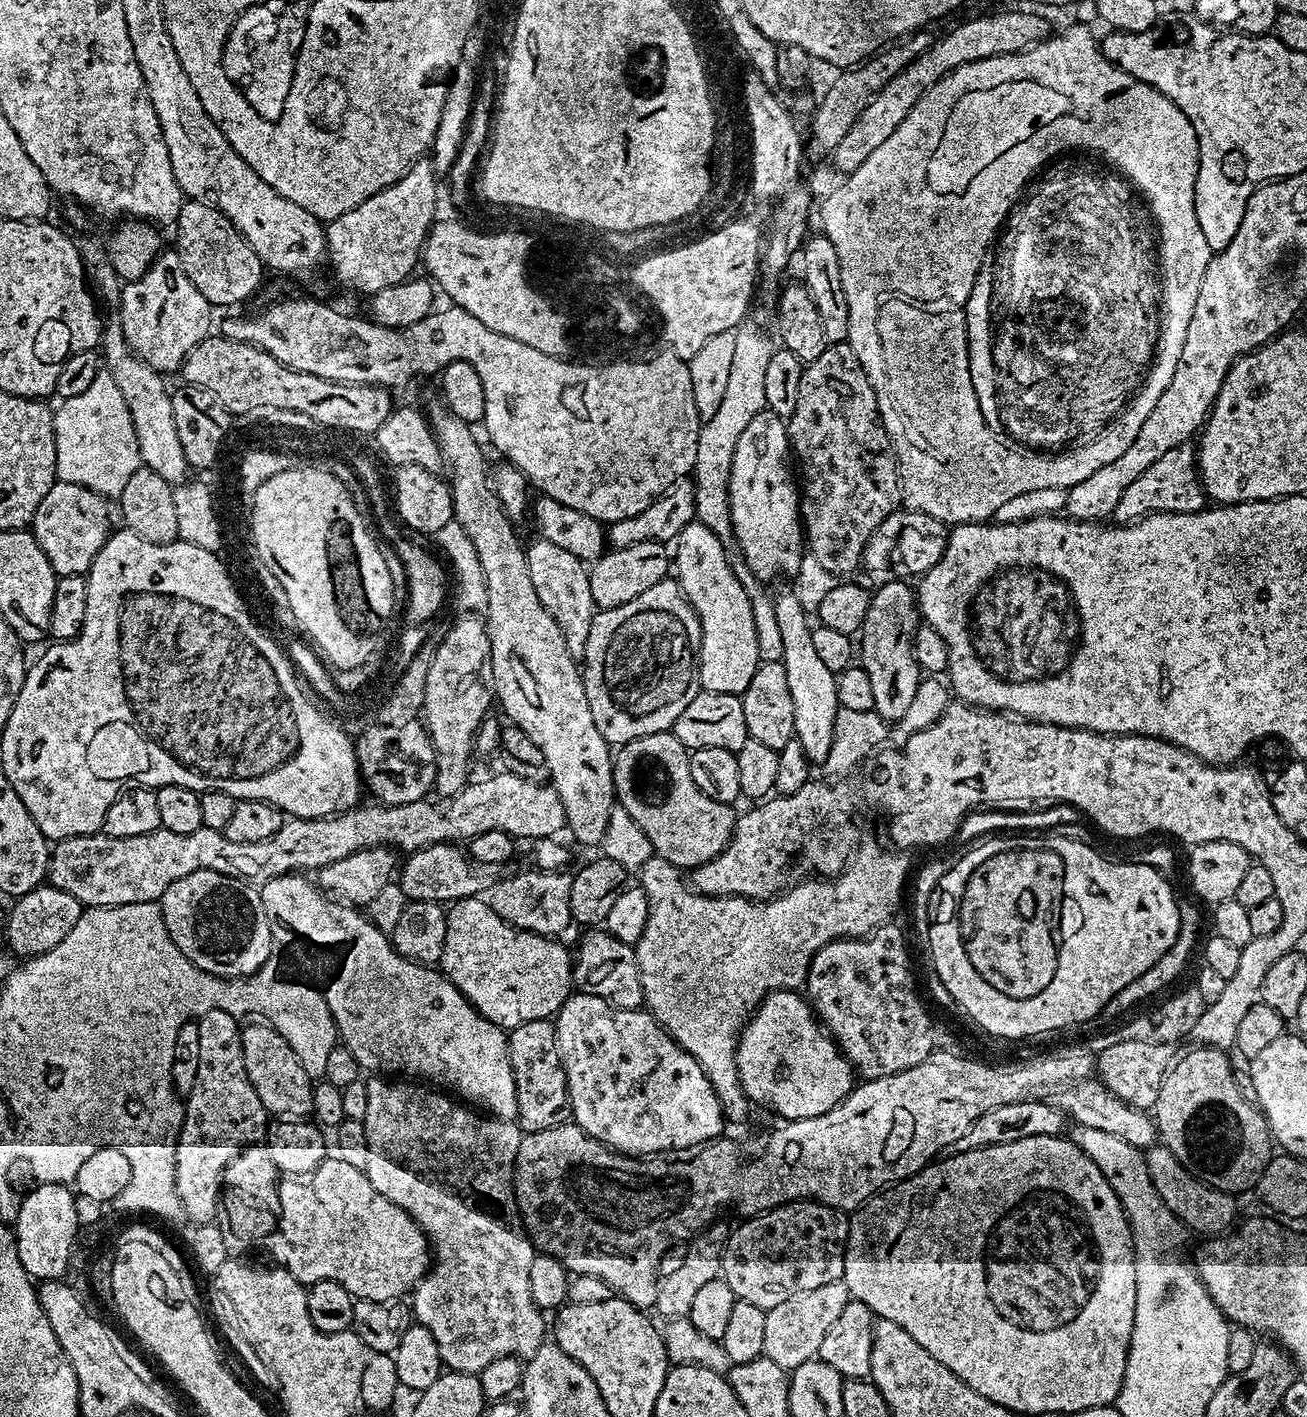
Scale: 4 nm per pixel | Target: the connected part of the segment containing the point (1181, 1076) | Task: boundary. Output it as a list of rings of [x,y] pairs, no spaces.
[[[1203,1046],[1193,1049],[1181,1060],[1179,1057],[1168,1069],[1158,1090],[1156,1104],[1150,1110],[1159,1143],[1172,1144],[1176,1152],[1184,1152],[1184,1128],[1188,1128],[1188,1120],[1192,1120],[1192,1116],[1220,1120],[1220,1124],[1224,1124],[1224,1132],[1232,1136],[1232,1140],[1224,1140],[1224,1152],[1220,1152],[1220,1156],[1228,1156],[1228,1152],[1232,1152],[1232,1160],[1224,1160],[1224,1168],[1220,1168],[1220,1176],[1216,1176],[1216,1188],[1229,1194],[1248,1192],[1262,1180],[1269,1167],[1268,1155],[1274,1144],[1268,1126],[1264,1123],[1263,1115],[1240,1096],[1232,1064],[1228,1061],[1229,1053]]]

